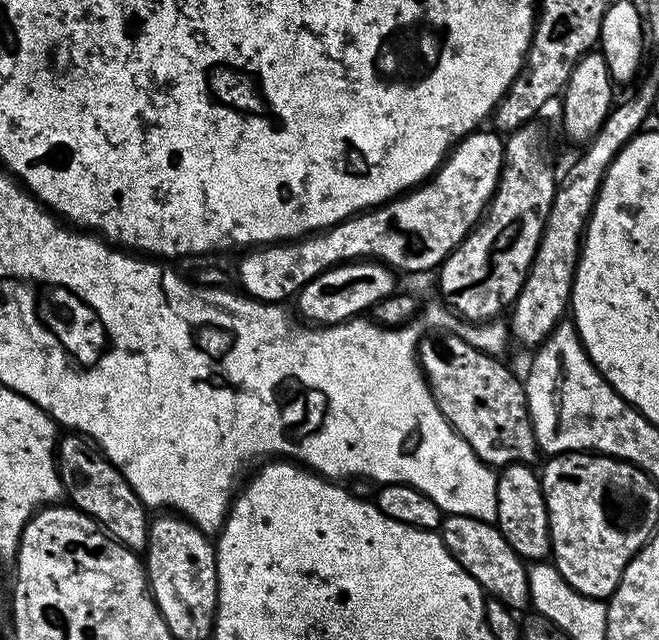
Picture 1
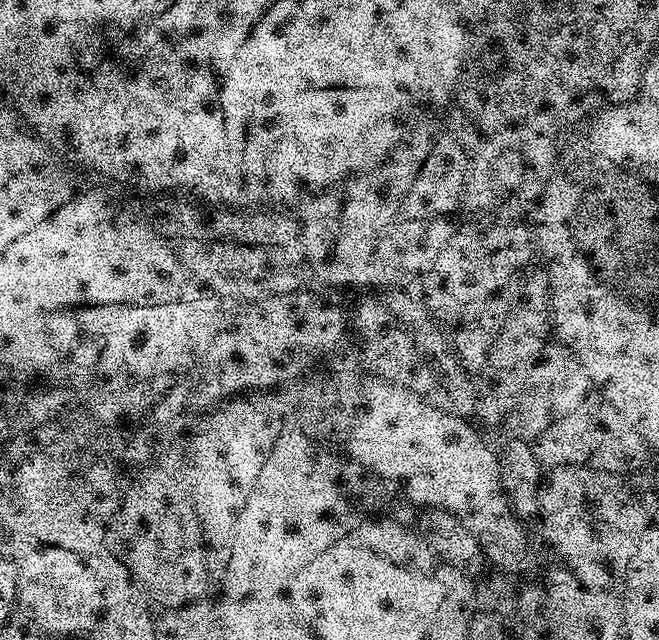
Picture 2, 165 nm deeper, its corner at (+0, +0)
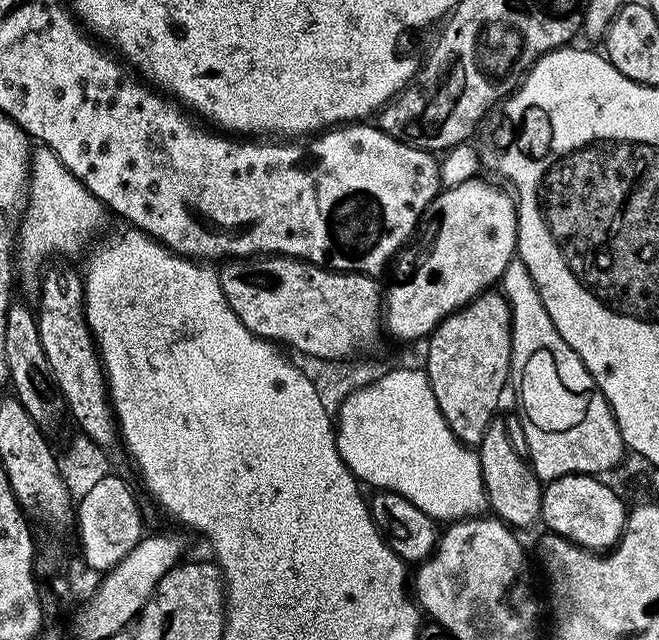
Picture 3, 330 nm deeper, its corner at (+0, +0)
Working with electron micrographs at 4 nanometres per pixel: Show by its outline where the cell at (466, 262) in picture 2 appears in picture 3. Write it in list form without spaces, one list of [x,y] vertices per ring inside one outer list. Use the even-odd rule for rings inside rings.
[[[485,290],[458,312],[451,312],[444,321],[427,337],[428,344],[428,381],[434,390],[438,410],[450,426],[456,439],[469,446],[479,446],[486,430],[497,415],[500,395],[504,387],[509,387],[512,374],[512,311],[508,299],[499,291]]]

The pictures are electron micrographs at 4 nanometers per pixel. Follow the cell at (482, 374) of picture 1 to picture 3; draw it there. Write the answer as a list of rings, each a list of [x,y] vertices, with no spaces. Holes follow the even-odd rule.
[[[265,254],[259,258],[229,259],[219,265],[218,275],[222,294],[226,294],[226,302],[230,306],[230,310],[234,310],[234,314],[238,314],[242,326],[246,326],[246,330],[250,330],[254,336],[259,336],[261,340],[289,344],[293,353],[314,355],[314,357],[322,359],[342,360],[355,357],[357,355],[355,354],[356,348],[370,347],[379,338],[380,332],[382,336],[382,288],[380,292],[379,286],[372,281],[375,279],[371,275],[362,272],[338,272],[319,264],[310,264],[306,260],[297,260],[295,256],[274,256],[271,254]]]

